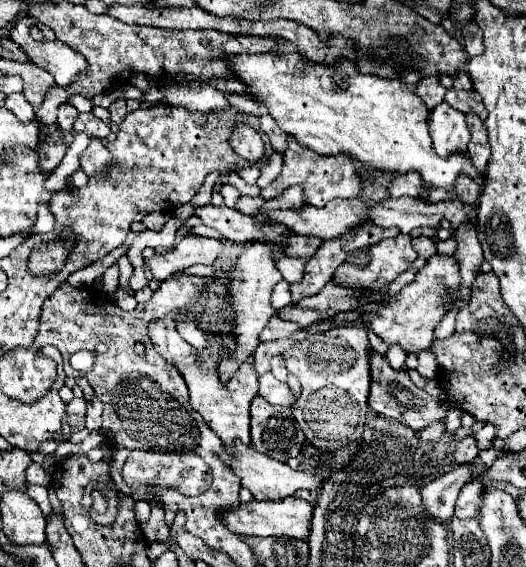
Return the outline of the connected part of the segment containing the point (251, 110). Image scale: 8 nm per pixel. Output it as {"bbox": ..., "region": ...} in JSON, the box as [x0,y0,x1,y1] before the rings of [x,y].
{"bbox":[226,93,268,117],"region":[[[226,93],[226,97],[228,97],[228,101],[230,101],[232,106],[239,109],[240,113],[261,117],[268,112],[267,108],[263,104],[260,103],[260,105],[258,105],[258,103],[252,101],[249,97],[231,93]]]}

